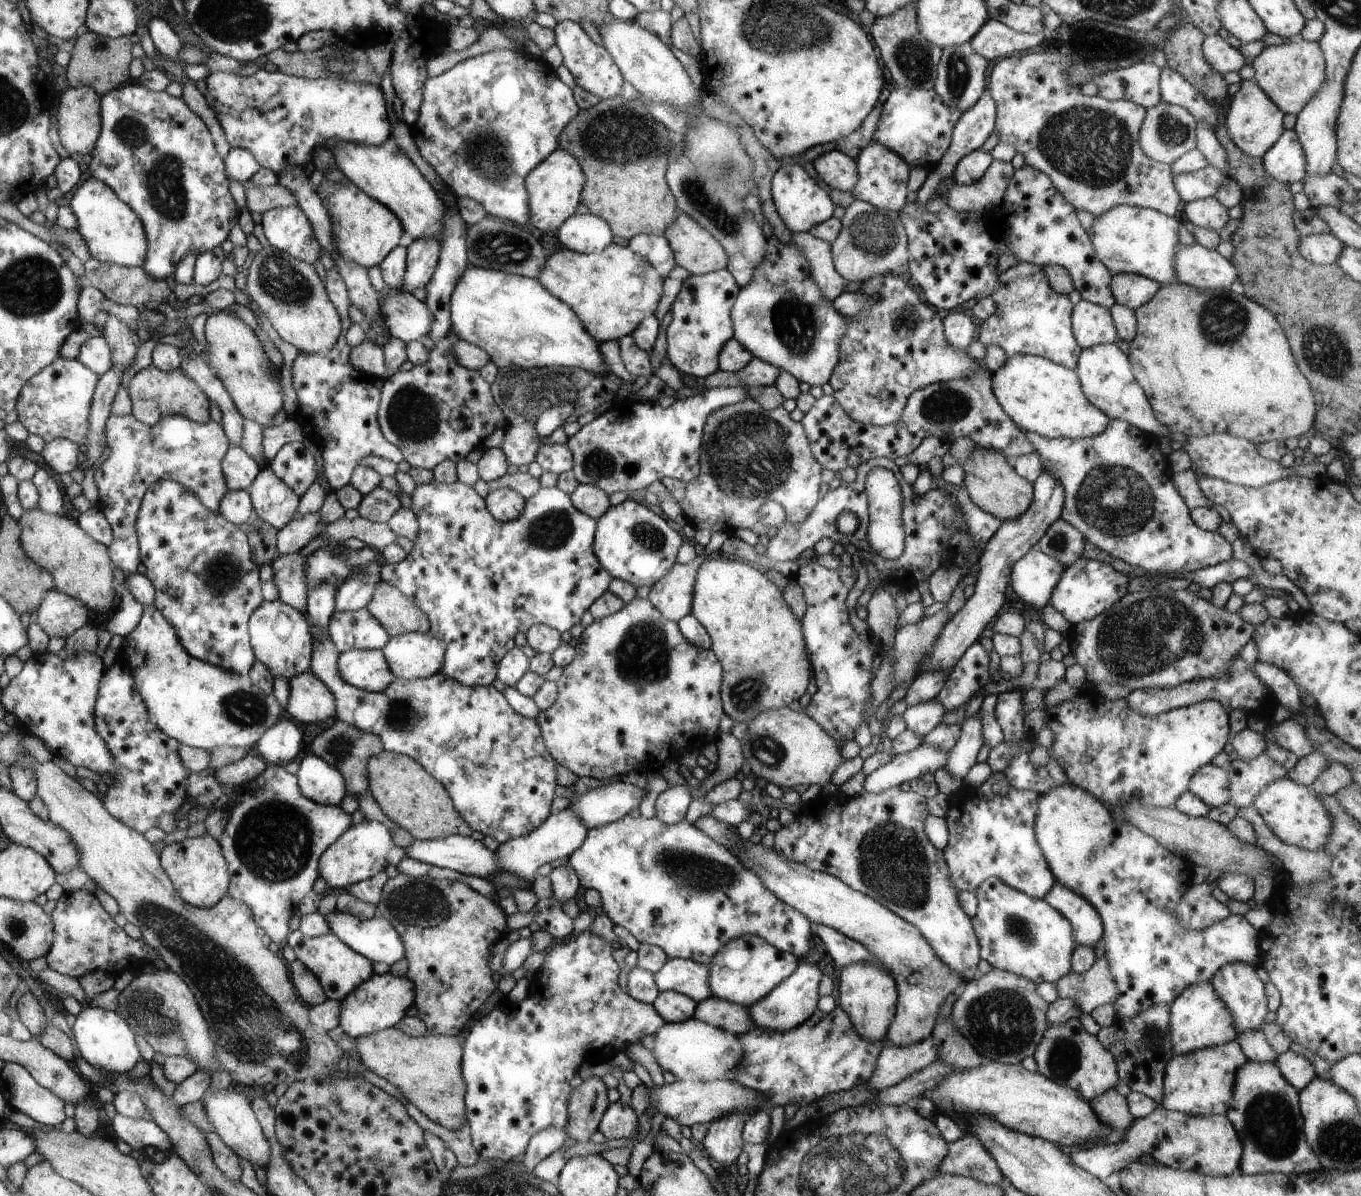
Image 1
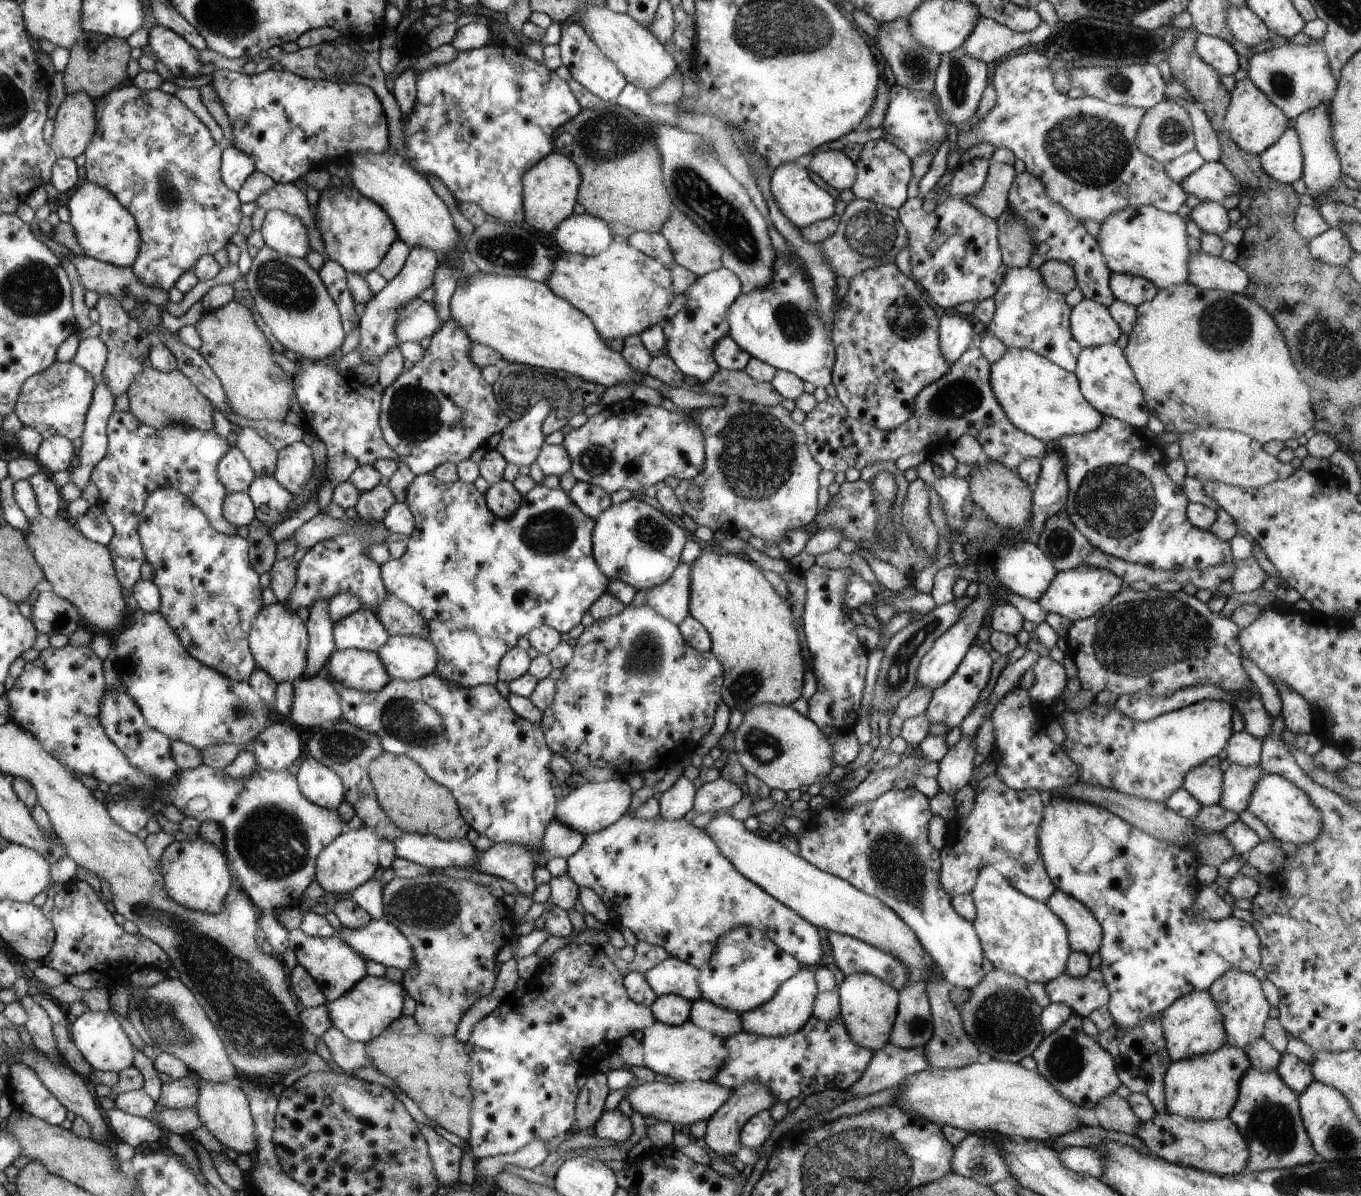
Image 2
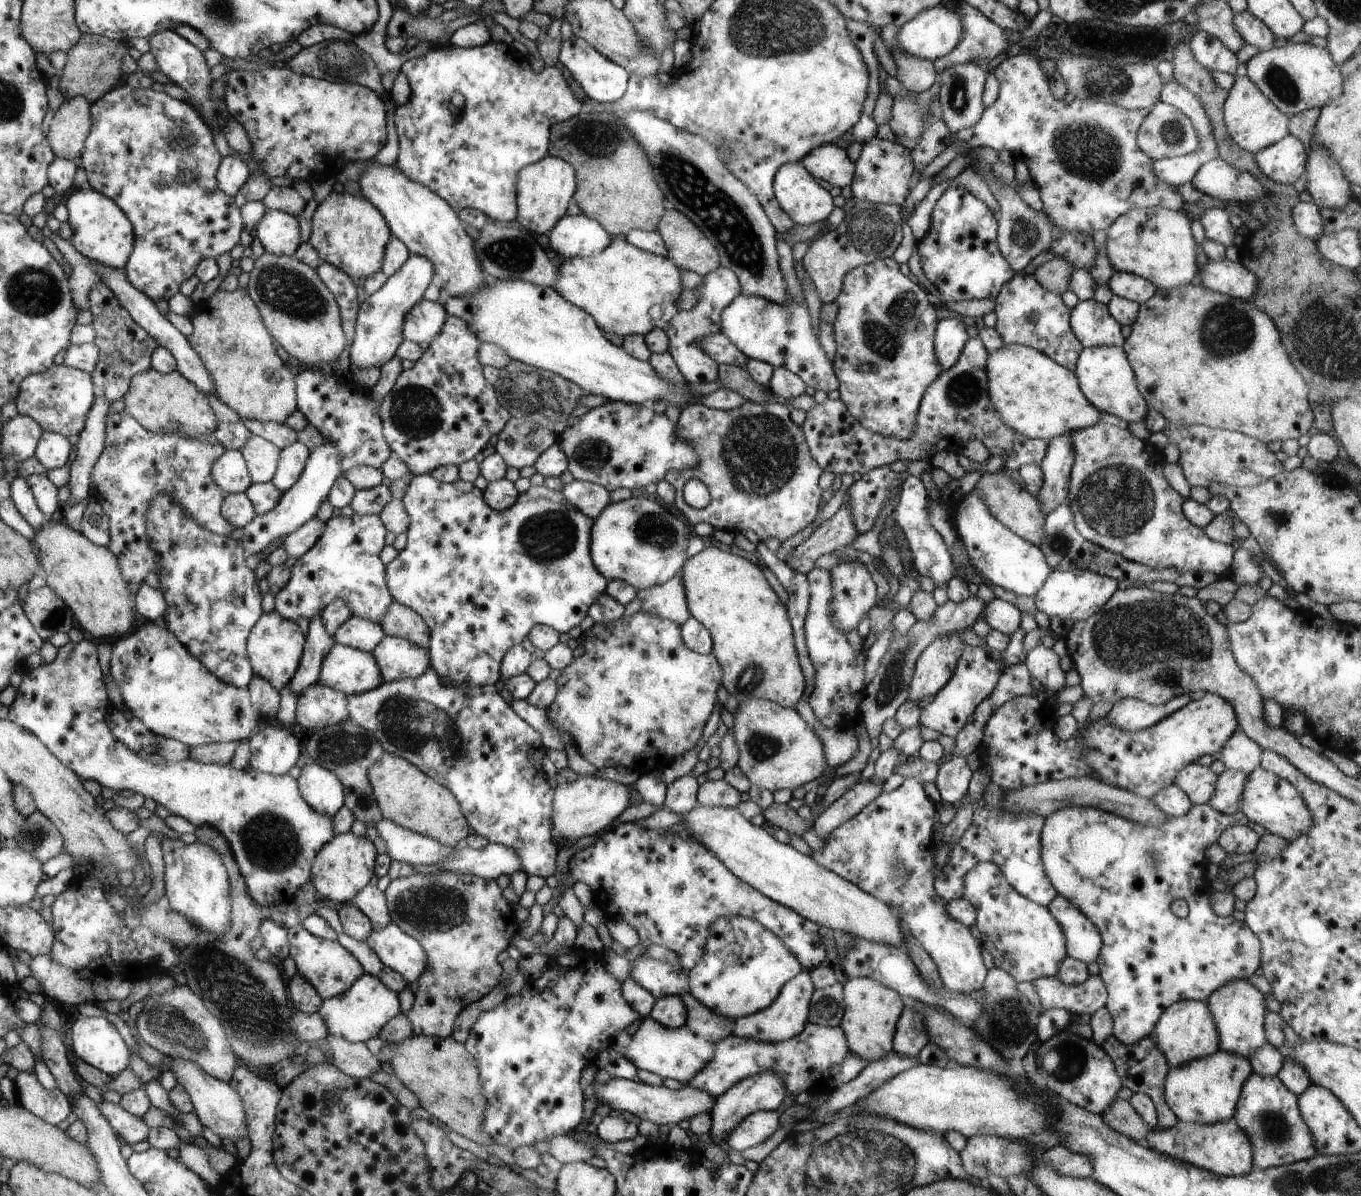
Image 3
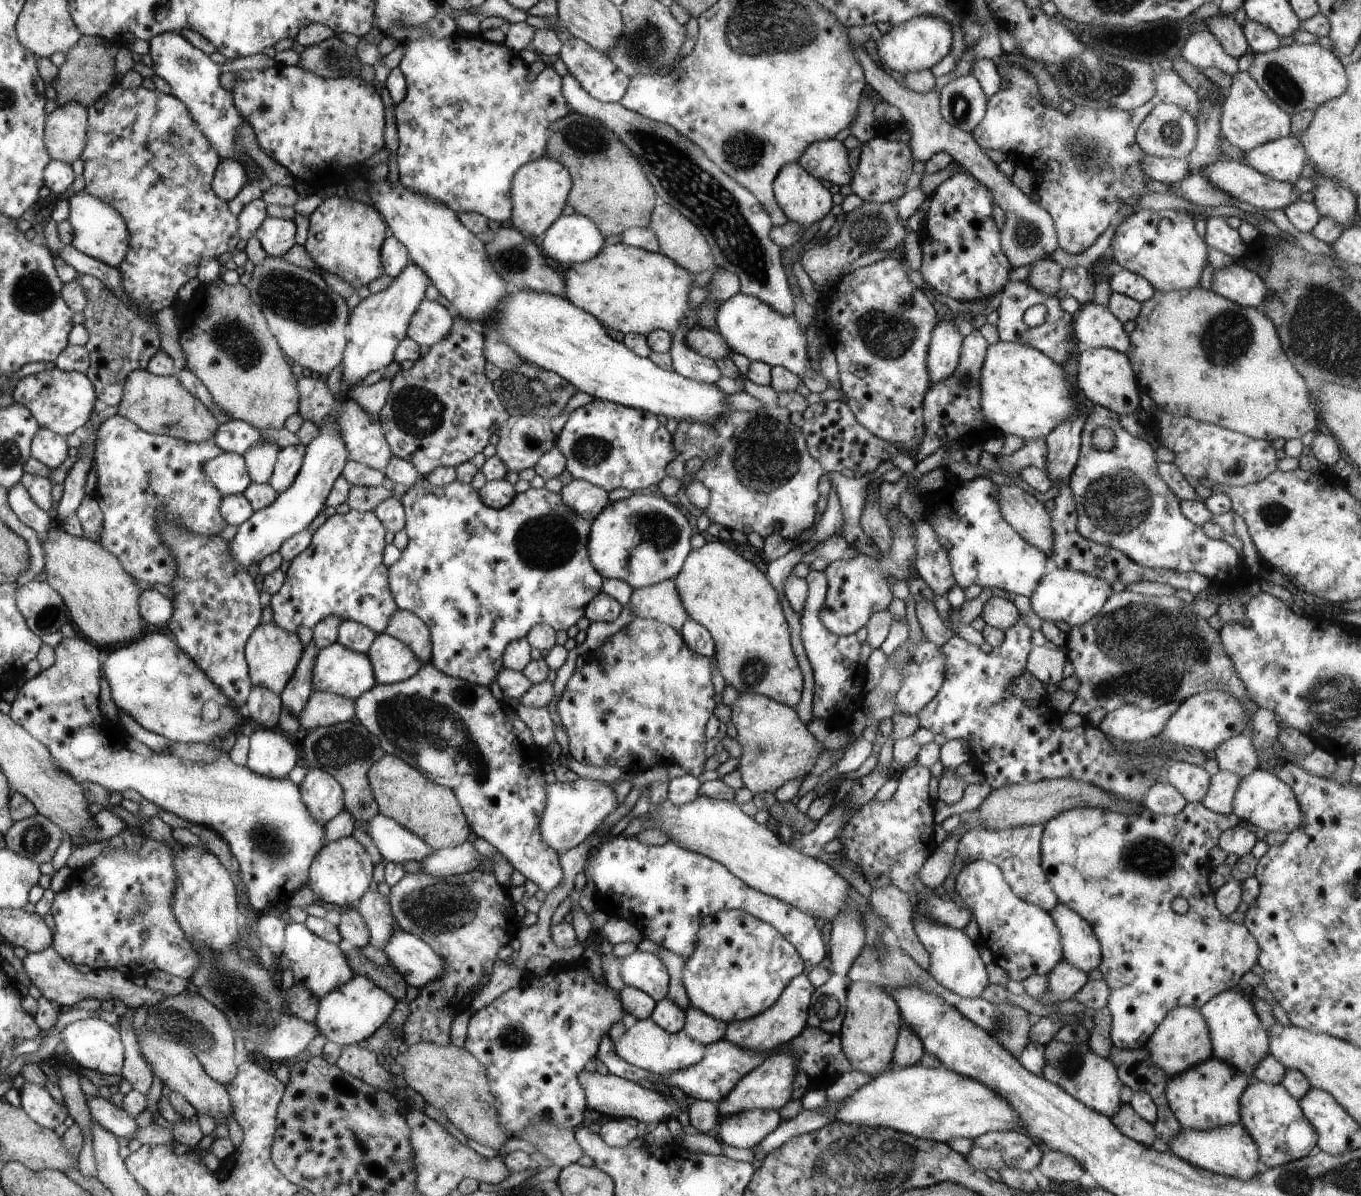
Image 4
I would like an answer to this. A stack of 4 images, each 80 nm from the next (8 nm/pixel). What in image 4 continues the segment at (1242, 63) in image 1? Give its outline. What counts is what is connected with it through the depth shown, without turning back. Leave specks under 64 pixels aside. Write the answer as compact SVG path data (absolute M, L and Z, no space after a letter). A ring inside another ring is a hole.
M1207 30L1190 36L1180 55L1201 70L1214 67L1231 77L1239 72L1239 60L1226 53L1220 42Z

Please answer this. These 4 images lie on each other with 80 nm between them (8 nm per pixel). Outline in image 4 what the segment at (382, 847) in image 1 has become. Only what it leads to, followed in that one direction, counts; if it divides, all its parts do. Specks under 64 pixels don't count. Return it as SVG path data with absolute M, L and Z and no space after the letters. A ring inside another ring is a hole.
M345 838L326 843L318 851L310 867L310 880L307 884L313 890L317 901L336 905L344 910L354 908L365 895L372 882L372 860L364 846L354 838Z

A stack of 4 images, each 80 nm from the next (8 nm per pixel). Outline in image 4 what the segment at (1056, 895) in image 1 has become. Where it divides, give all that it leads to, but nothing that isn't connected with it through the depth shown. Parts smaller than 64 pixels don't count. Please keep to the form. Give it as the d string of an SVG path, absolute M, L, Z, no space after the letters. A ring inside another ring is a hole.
M1056 904L1049 914L1062 936L1063 959L1089 976L1102 960L1101 947L1092 926L1066 904Z

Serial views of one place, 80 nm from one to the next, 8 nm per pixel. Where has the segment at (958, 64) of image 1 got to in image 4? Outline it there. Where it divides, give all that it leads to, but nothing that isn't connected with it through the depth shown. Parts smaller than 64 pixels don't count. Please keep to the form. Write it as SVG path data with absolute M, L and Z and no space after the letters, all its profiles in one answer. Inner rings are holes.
M972 72L958 77L953 76L953 80L948 82L941 91L941 114L950 125L970 133L984 119L987 100L988 98L984 95L976 76Z

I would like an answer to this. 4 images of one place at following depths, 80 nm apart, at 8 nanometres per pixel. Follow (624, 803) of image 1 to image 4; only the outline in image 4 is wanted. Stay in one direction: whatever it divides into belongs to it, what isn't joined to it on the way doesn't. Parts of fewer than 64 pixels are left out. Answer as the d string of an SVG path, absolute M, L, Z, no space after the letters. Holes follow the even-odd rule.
M579 778L576 782L556 781L549 784L547 792L548 804L541 820L542 840L556 849L557 853L566 852L585 842L620 805L614 788L598 780Z

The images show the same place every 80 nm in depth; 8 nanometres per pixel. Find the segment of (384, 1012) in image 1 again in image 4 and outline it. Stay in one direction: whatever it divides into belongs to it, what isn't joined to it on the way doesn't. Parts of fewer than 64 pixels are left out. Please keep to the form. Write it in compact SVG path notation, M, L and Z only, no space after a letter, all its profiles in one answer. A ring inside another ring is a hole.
M355 975L346 985L319 1000L315 1020L319 1034L338 1045L356 1045L372 1037L390 1020L398 1001L366 976Z

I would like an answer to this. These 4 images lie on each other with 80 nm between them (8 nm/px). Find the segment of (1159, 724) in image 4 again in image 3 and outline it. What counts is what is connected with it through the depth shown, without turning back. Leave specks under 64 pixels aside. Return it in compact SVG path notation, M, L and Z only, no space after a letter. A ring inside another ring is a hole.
M1197 694L1178 696L1156 706L1126 698L1116 702L1106 718L1110 720L1110 724L1114 724L1114 728L1122 728L1122 732L1142 732L1146 728L1154 728L1154 724L1180 710L1197 696Z

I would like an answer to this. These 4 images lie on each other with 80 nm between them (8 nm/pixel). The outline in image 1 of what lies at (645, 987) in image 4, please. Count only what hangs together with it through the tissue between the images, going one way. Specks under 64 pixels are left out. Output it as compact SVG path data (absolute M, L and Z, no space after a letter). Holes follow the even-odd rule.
M669 958L654 973L655 981L660 991L676 991L699 1003L711 996L708 986L710 967L695 960Z

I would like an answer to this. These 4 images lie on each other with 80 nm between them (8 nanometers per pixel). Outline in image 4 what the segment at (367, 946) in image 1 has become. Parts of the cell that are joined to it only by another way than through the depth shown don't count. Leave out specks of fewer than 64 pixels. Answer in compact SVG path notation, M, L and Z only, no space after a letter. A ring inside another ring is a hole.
M401 929L392 932L383 951L408 987L419 989L445 973L446 966L441 957L420 937Z

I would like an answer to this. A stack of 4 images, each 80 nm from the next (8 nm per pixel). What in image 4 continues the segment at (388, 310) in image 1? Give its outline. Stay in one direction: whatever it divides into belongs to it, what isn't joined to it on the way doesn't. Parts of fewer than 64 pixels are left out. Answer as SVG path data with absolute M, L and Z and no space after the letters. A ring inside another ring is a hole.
M424 299L409 322L407 337L420 346L432 347L449 335L455 316L442 303Z

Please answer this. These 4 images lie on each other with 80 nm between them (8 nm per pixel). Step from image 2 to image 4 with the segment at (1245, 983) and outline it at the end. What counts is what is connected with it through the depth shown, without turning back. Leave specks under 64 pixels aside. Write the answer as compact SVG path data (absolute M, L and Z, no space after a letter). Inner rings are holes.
M1244 985L1234 987L1232 990L1226 990L1206 1004L1200 1006L1200 1014L1204 1016L1210 1032L1212 1044L1212 1056L1216 1060L1228 1062L1230 1066L1238 1068L1238 1072L1251 1076L1254 1074L1254 1068L1260 1064L1262 1058L1269 1054L1268 1032L1263 1028L1262 1022L1258 1018L1252 998L1246 990L1242 990Z

